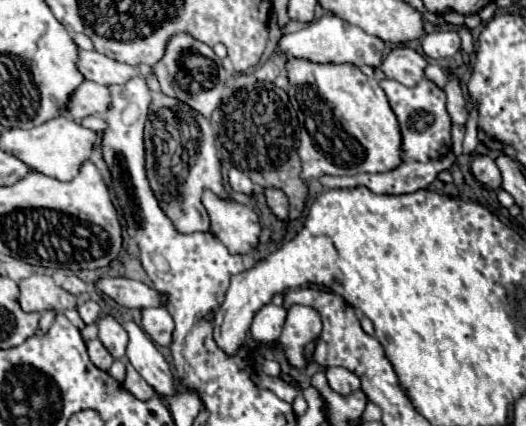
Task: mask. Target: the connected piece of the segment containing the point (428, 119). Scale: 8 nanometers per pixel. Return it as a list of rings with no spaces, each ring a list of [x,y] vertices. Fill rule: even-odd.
[[[381,80],[381,88],[385,90],[389,104],[399,120],[403,134],[403,156],[419,162],[435,160],[449,152],[451,148],[451,122],[445,110],[445,92],[431,80],[421,80],[417,86],[403,86],[395,80]]]

